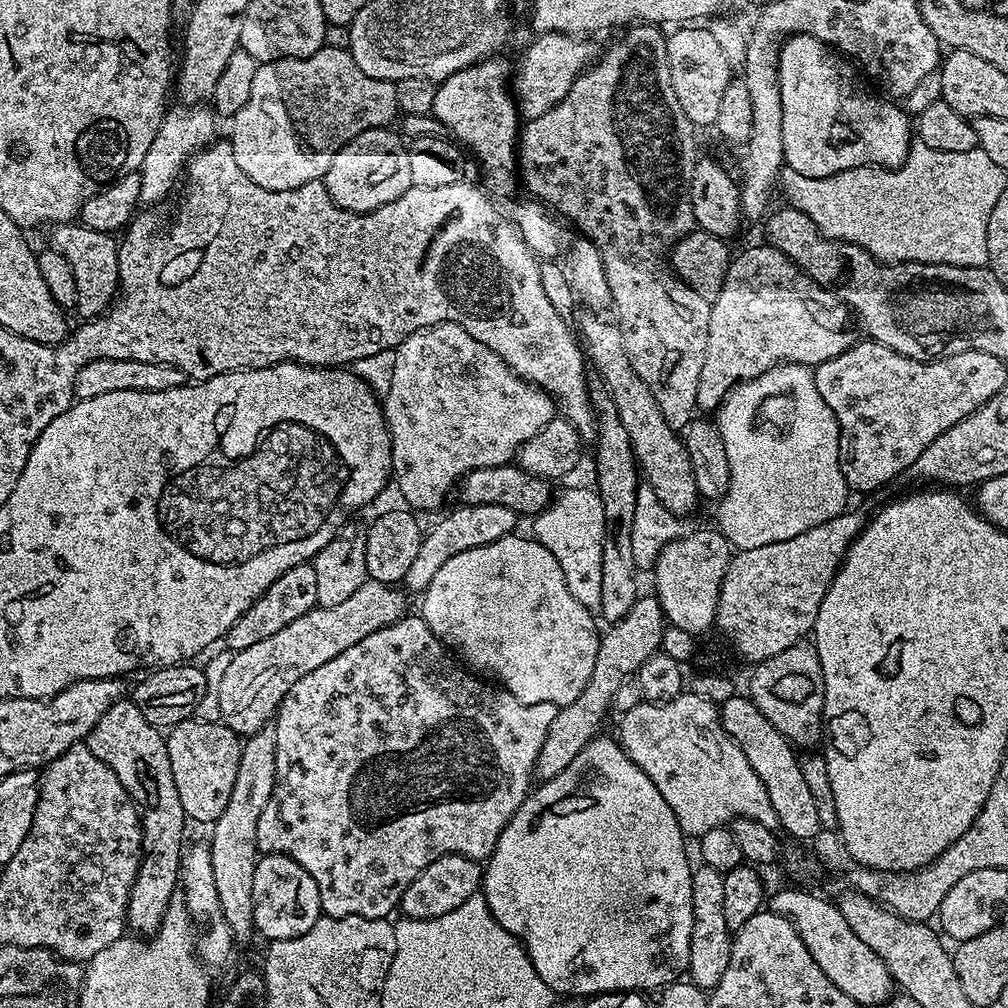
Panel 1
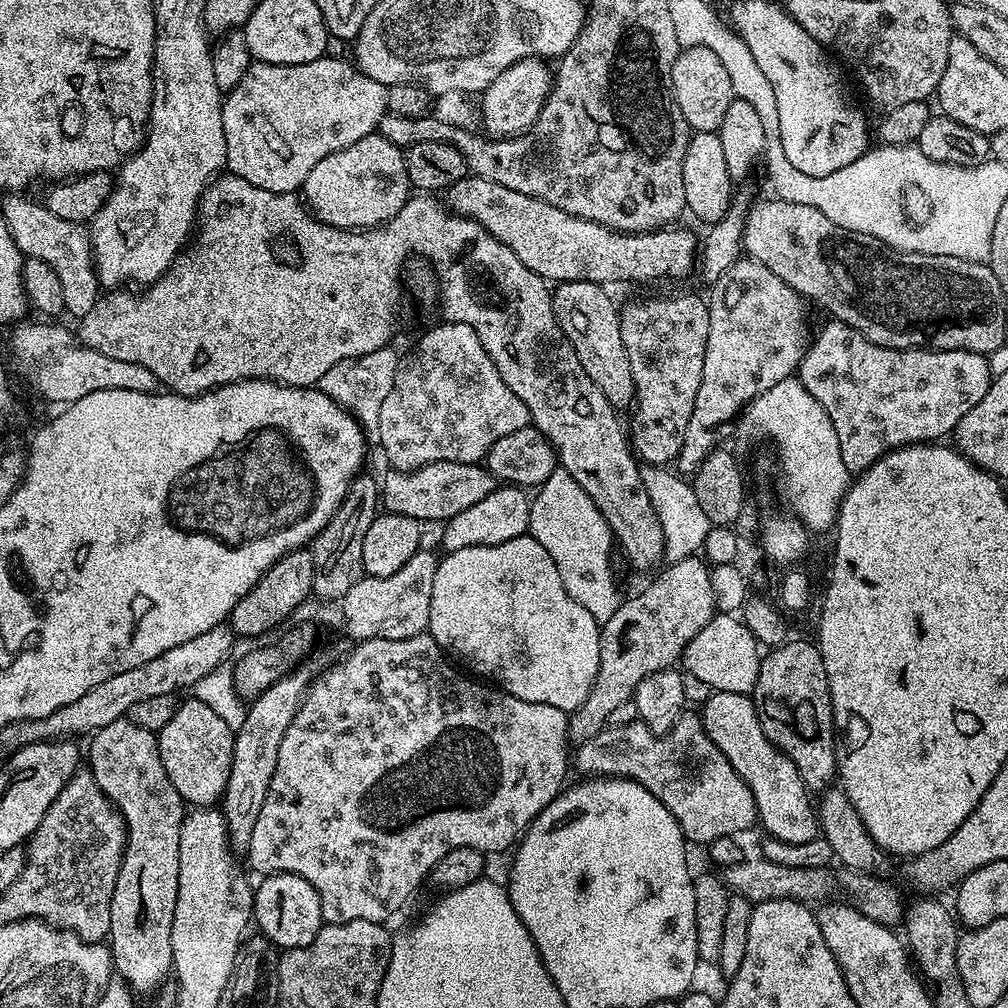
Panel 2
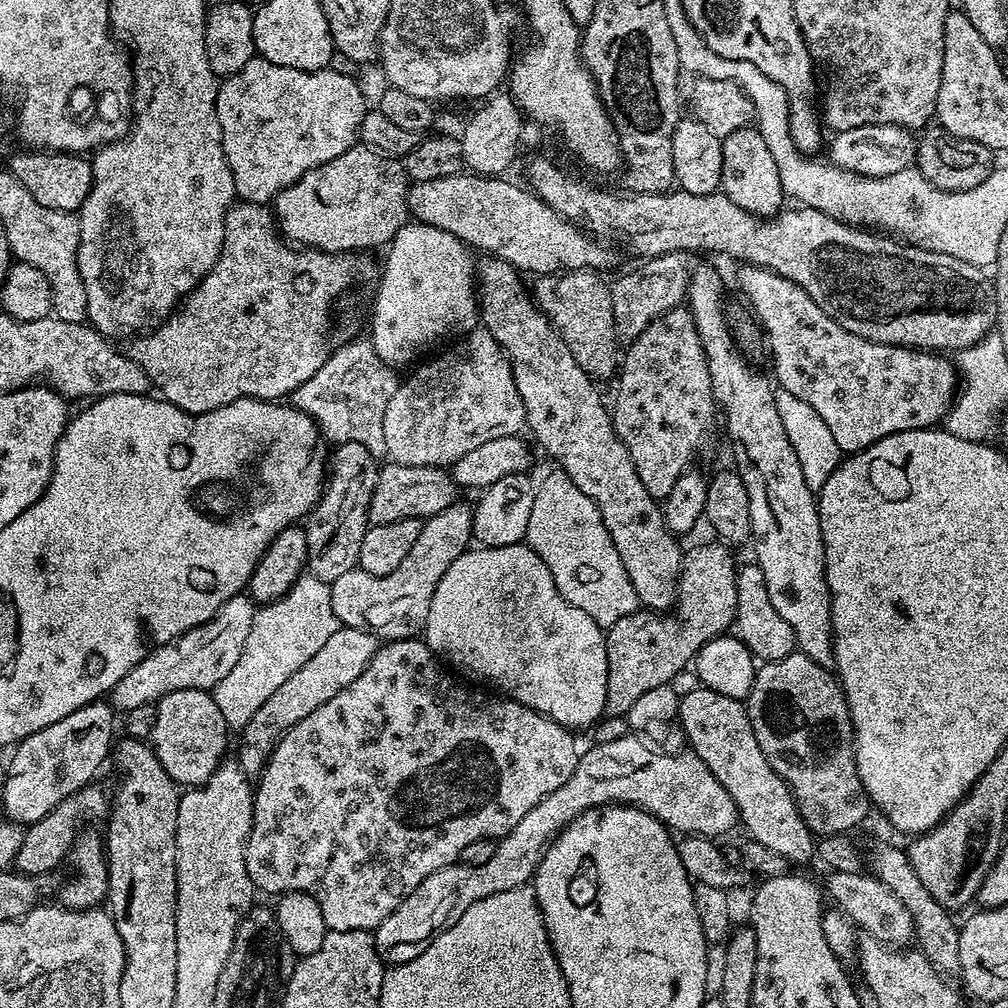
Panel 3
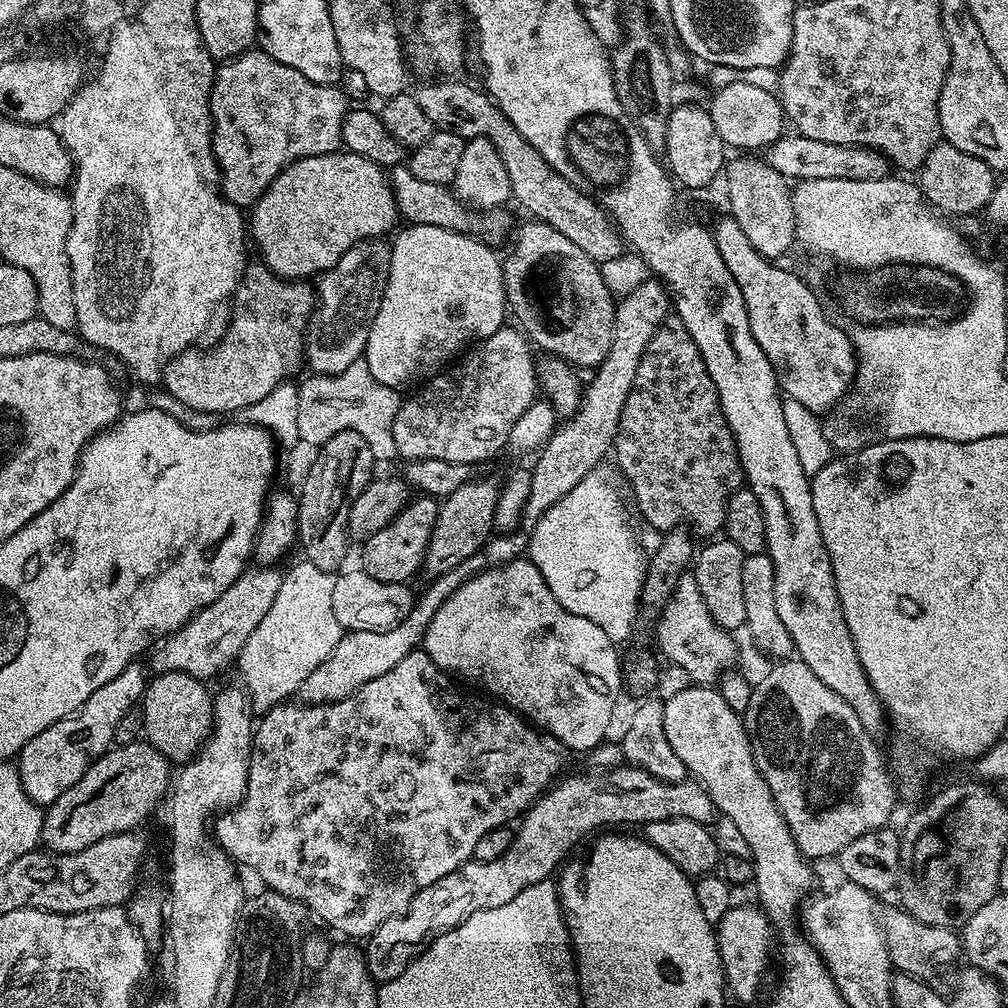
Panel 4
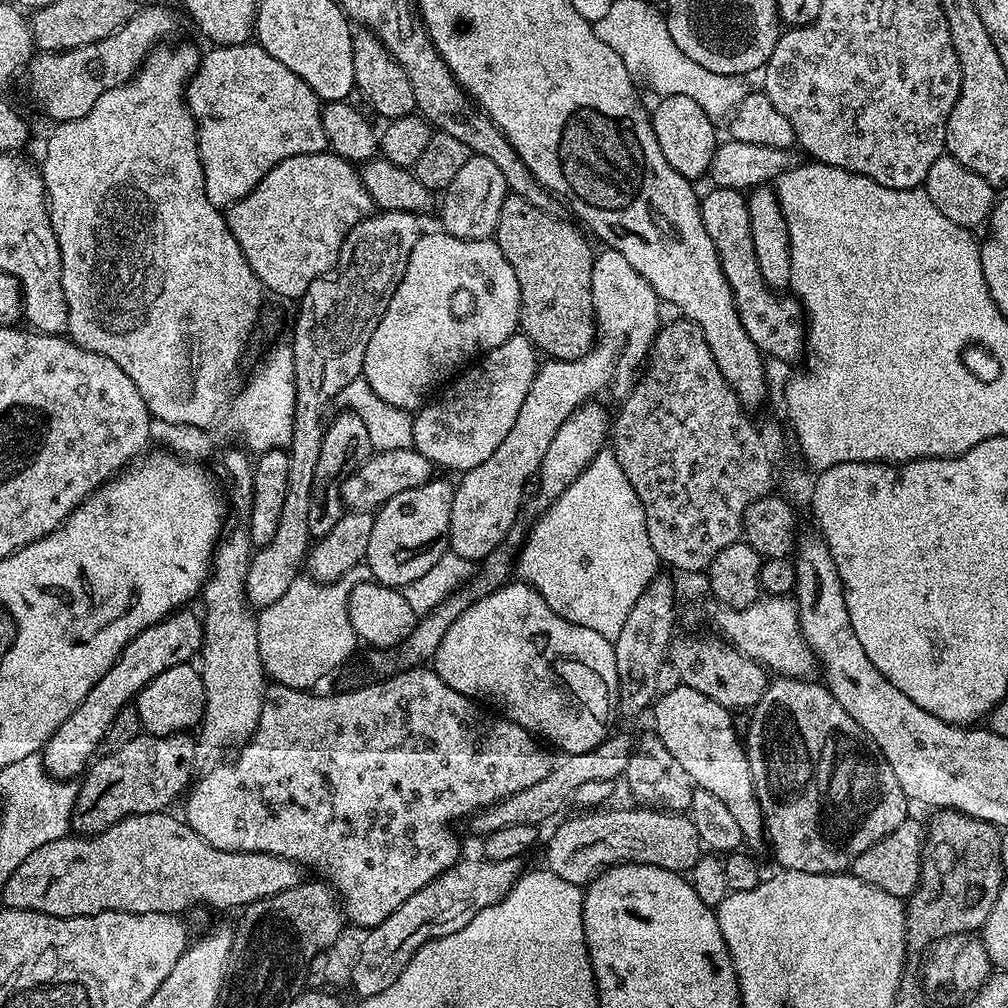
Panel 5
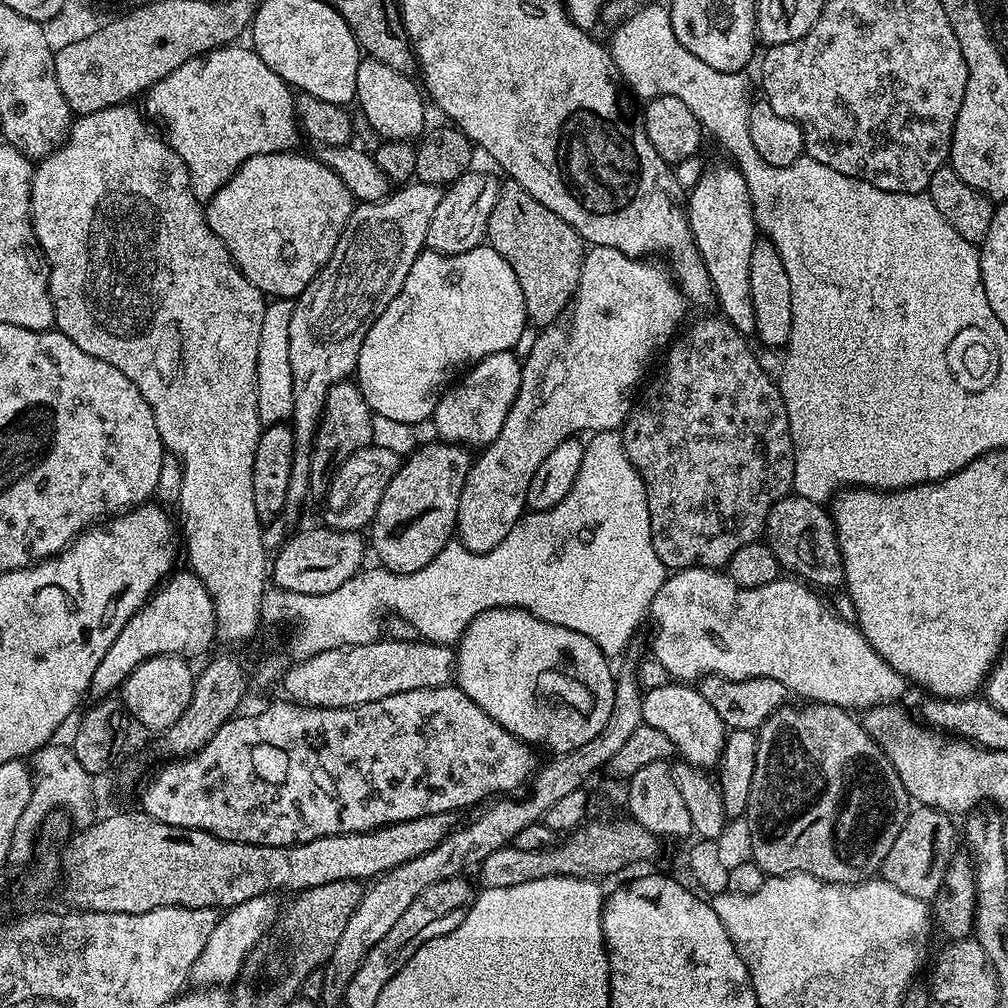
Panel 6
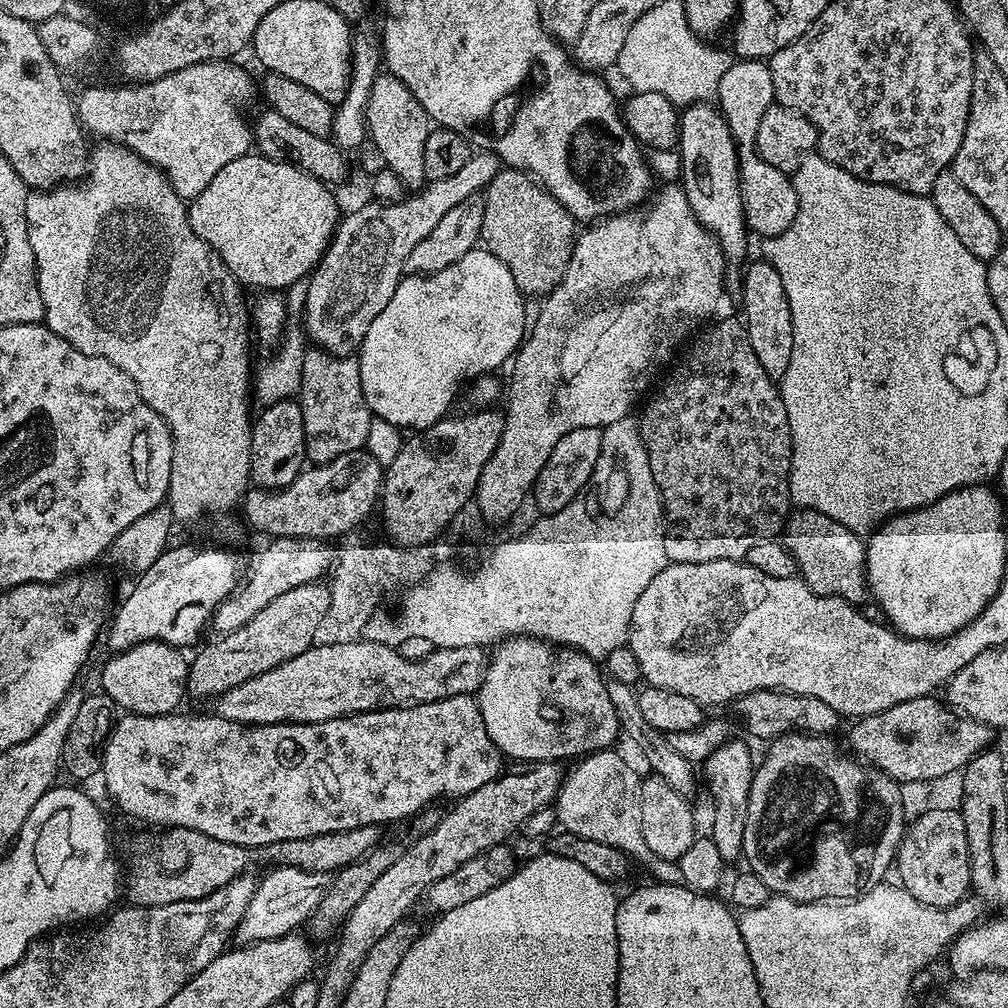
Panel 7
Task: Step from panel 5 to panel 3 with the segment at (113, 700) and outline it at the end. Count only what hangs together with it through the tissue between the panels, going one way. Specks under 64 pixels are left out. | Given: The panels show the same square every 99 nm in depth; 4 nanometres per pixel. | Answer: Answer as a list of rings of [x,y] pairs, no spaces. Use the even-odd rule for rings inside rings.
[[[97,702],[87,704],[74,714],[66,714],[62,722],[54,722],[34,734],[30,734],[25,740],[19,741],[15,745],[16,753],[12,756],[12,761],[8,764],[8,773],[4,776],[4,805],[2,811],[15,825],[27,826],[46,818],[70,794],[82,790],[88,784],[97,779],[96,771],[104,764],[104,759],[109,759],[110,753],[114,748],[112,740],[112,716],[114,709],[111,703]]]

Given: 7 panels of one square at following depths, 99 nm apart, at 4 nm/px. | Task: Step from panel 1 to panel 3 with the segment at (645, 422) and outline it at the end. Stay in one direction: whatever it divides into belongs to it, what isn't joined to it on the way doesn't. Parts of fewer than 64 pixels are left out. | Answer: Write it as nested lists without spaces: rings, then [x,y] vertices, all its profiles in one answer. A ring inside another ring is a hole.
[[[592,270],[558,272],[541,276],[534,284],[534,299],[544,317],[549,320],[558,335],[570,346],[574,362],[582,366],[586,375],[597,381],[608,380],[617,375],[618,337],[614,326],[614,310],[610,302],[611,287],[604,284],[603,275]]]

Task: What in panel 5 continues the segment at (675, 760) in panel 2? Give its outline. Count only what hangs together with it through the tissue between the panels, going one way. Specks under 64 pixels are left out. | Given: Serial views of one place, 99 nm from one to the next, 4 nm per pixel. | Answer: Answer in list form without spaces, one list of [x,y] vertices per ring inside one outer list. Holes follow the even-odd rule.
[[[477,858],[477,860],[461,859],[452,868],[447,868],[441,876],[434,878],[418,894],[406,898],[390,918],[386,918],[377,928],[369,928],[363,933],[364,941],[356,952],[356,961],[352,964],[352,988],[357,997],[382,994],[386,986],[398,979],[398,974],[410,962],[410,958],[428,940],[446,934],[454,934],[474,914],[486,910],[486,906],[494,906],[516,885],[522,875],[521,861],[507,860],[494,862]]]

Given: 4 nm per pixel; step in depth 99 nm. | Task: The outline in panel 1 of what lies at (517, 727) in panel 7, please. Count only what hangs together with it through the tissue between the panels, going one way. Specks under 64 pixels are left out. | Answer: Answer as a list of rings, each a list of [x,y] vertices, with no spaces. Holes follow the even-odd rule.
[[[520,535],[503,536],[498,538],[498,542],[490,542],[486,546],[478,546],[474,550],[462,550],[462,554],[454,554],[454,558],[450,558],[450,562],[445,562],[442,570],[438,570],[438,574],[434,574],[434,582],[430,582],[430,586],[422,594],[421,600],[424,601],[421,602],[418,612],[424,617],[426,626],[430,626],[430,630],[436,633],[436,637],[443,642],[445,648],[455,653],[473,673],[495,682],[522,702],[531,704],[550,702],[563,706],[574,702],[574,698],[578,698],[578,694],[582,694],[586,682],[590,682],[590,674],[594,674],[594,658],[598,658],[598,646],[601,638],[598,628],[596,632],[598,620],[590,609],[582,606],[582,602],[578,602],[578,598],[574,598],[574,594],[570,594],[570,586],[566,586],[562,566],[558,566],[554,554],[550,554],[550,550],[546,550],[546,546],[542,546],[534,538],[529,539],[527,535],[525,535],[526,537]]]

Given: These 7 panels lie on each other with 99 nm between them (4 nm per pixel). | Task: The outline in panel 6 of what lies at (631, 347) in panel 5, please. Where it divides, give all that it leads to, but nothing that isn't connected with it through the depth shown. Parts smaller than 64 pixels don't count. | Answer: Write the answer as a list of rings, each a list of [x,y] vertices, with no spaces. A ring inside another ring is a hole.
[[[592,246],[585,251],[576,294],[566,312],[569,328],[545,327],[541,331],[544,333],[533,342],[528,357],[523,357],[518,394],[514,398],[514,406],[510,406],[510,414],[506,414],[506,422],[502,422],[502,431],[473,459],[470,474],[466,474],[466,486],[462,486],[462,498],[458,502],[455,535],[459,543],[465,544],[470,551],[494,550],[494,546],[514,530],[526,512],[526,490],[530,490],[530,478],[534,478],[534,470],[542,466],[546,454],[550,454],[554,446],[563,440],[579,437],[579,432],[591,434],[619,429],[627,420],[634,403],[632,391],[641,387],[640,379],[651,366],[652,359],[667,349],[685,323],[686,297],[673,273],[665,265],[664,268],[660,262],[627,256],[617,248]]]

